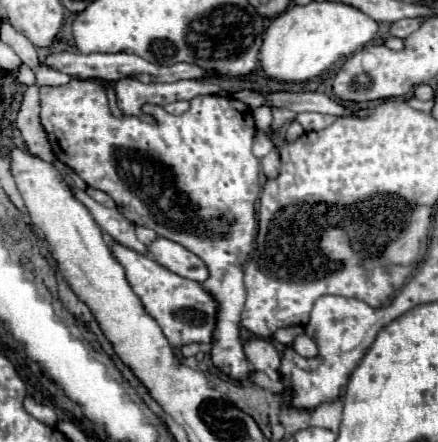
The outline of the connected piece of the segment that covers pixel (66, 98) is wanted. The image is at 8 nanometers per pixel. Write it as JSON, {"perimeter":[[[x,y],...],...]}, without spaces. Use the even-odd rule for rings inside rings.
{"perimeter":[[[72,79],[60,87],[40,87],[40,105],[40,123],[54,155],[62,163],[72,167],[88,187],[108,193],[130,223],[154,229],[158,237],[180,243],[206,263],[210,277],[202,285],[210,289],[222,305],[212,345],[212,363],[234,379],[246,379],[250,367],[240,343],[240,313],[246,299],[242,269],[256,237],[254,201],[260,193],[260,159],[252,153],[256,135],[252,109],[234,97],[208,95],[194,97],[190,109],[182,115],[172,115],[160,105],[144,105],[142,111],[152,115],[154,123],[146,123],[138,117],[118,119],[110,113],[104,87],[96,81],[82,79]]]}

